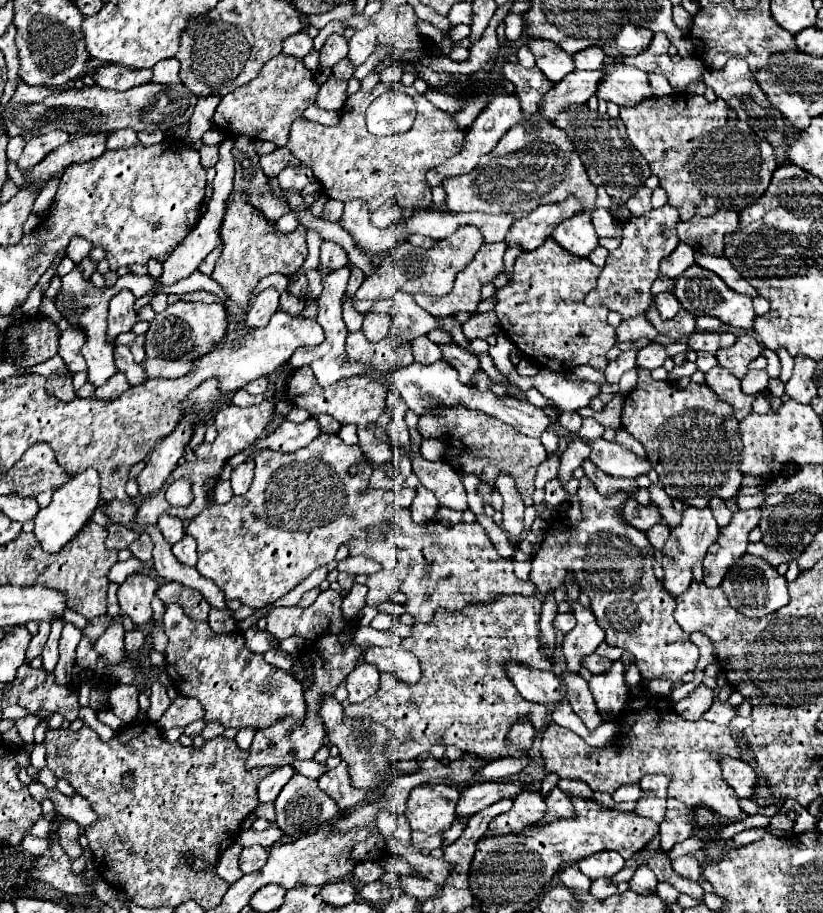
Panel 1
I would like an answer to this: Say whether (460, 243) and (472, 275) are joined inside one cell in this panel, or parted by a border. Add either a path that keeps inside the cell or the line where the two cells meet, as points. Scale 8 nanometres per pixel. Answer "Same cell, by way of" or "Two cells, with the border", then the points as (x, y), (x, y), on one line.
Two cells, with the border (412, 294), (448, 295), (452, 291), (460, 271), (463, 271), (473, 261), (473, 256), (476, 256), (480, 247), (485, 244)

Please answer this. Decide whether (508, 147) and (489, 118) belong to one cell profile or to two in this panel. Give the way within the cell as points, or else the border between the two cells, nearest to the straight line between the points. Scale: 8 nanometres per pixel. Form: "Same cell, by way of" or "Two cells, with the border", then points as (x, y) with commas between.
Two cells, with the border (441, 185), (449, 178), (459, 177), (474, 171), (480, 159), (484, 155), (491, 153), (498, 146), (500, 139), (508, 132), (508, 129), (523, 122)

